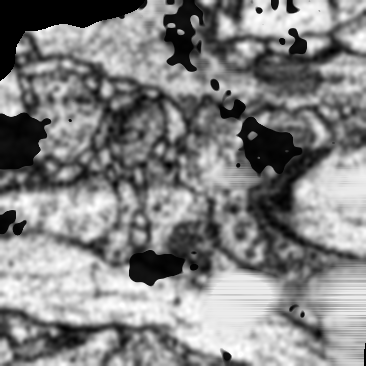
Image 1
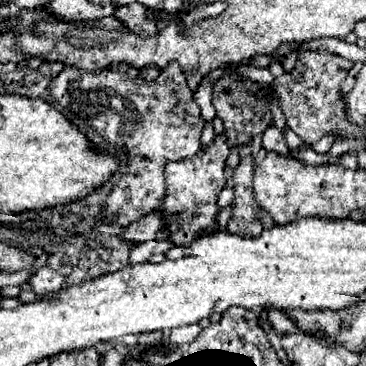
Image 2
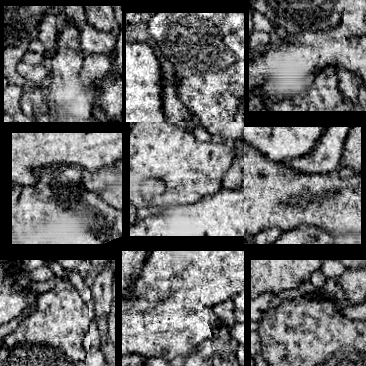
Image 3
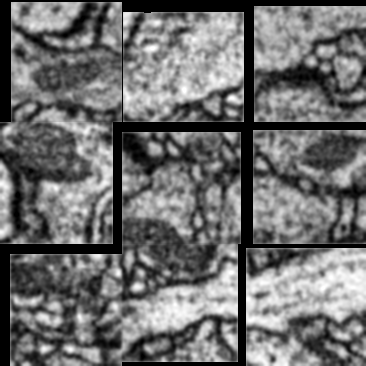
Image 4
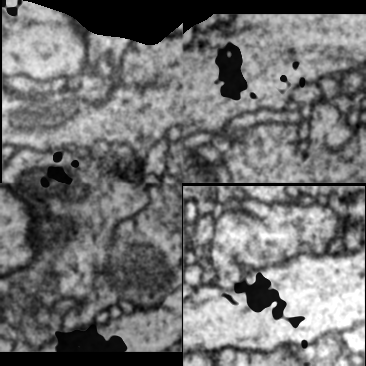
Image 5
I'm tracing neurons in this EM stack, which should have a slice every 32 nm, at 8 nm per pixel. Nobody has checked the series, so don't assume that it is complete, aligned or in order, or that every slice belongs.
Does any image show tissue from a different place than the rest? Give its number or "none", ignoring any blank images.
none

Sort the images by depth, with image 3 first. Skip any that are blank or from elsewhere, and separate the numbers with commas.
3, 4, 5, 1, 2

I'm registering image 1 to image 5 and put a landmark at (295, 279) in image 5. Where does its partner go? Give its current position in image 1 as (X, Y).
(48, 258)

